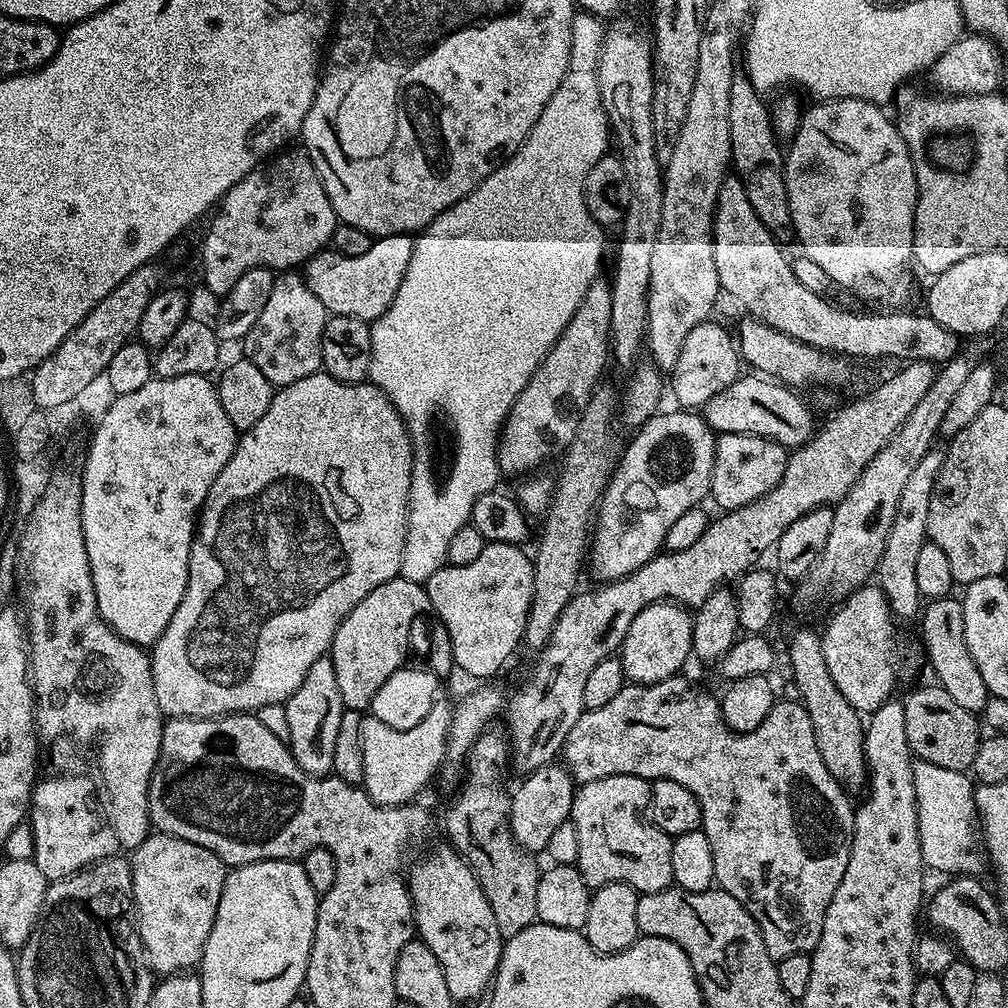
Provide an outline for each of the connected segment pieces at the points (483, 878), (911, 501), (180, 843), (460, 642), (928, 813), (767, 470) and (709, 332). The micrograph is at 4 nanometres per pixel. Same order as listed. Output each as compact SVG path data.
M486 730L472 744L466 753L468 760L468 777L460 788L460 793L452 800L448 813L444 816L444 828L448 831L451 847L455 848L472 868L478 878L486 898L490 902L490 910L494 910L494 922L498 922L501 937L507 938L526 930L537 923L538 882L541 869L536 868L537 857L512 837L508 825L508 805L510 803L509 789L504 789L504 771L510 768L510 741L503 731Z
M931 450L911 471L910 478L907 479L906 486L899 495L893 526L890 528L889 537L886 538L880 564L876 567L875 575L880 576L878 586L888 599L893 617L901 621L902 619L915 621L922 608L922 597L918 590L918 582L914 582L914 573L916 573L918 550L922 550L922 546L928 540L930 498L934 494L934 482L942 470L943 461L943 451Z
M163 834L147 836L131 853L130 863L136 923L140 930L140 940L144 944L144 955L148 958L148 967L160 978L195 969L204 953L206 938L210 938L210 926L214 926L218 902L222 898L226 865L214 853L206 850L206 846Z
M495 542L485 543L482 554L478 554L478 558L474 562L470 562L470 566L454 566L448 564L438 570L438 574L430 574L430 578L427 582L428 597L432 603L432 612L435 619L439 623L446 626L446 634L450 638L450 646L452 647L452 663L457 669L461 668L468 676L473 676L476 682L484 682L487 676L492 676L508 659L512 656L512 651L517 647L521 647L524 639L524 631L526 630L526 618L528 617L528 611L530 610L530 602L532 601L532 595L534 594L534 560L531 555L528 556L524 553L523 547L514 544L498 544Z
M925 760L913 763L912 769L914 770L914 790L916 791L916 817L918 818L918 826L920 827L920 845L922 846L922 858L924 859L925 865L931 871L933 868L936 872L952 872L948 874L979 877L981 875L980 871L986 868L986 849L982 839L981 829L978 827L976 788L974 787L973 777L962 772L955 772L954 770L942 770L942 766L934 766Z
M729 432L717 435L710 500L720 510L731 510L762 498L774 490L774 486L778 486L786 470L788 457L789 453L783 446L761 436L743 436Z
M712 318L703 320L701 324L694 326L694 330L690 330L690 334L686 334L686 342L682 342L682 354L678 354L676 367L671 369L670 392L676 395L676 400L680 403L677 405L681 409L703 409L704 404L710 402L710 398L714 398L714 394L722 394L722 390L726 390L726 386L730 386L742 375L742 357L733 333L731 336L722 325L715 324L714 321L715 319Z

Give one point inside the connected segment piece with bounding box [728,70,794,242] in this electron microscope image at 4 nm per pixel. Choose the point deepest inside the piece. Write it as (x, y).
(756, 159)

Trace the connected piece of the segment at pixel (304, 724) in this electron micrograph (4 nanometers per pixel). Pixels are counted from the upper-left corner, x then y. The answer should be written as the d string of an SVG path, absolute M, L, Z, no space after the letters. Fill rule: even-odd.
M331 655L319 656L306 670L306 678L298 690L284 704L286 719L290 721L290 738L287 745L292 749L294 758L302 770L312 776L326 776L332 772L334 762L334 741L338 735L338 722L342 722L345 706L342 694L338 694L338 674L334 674Z

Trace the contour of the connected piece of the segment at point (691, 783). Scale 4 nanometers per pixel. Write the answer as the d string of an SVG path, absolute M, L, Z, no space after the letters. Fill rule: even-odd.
M677 674L653 684L625 683L624 688L618 690L618 695L612 701L606 702L606 706L585 710L578 718L578 722L574 722L574 730L570 730L568 741L564 743L562 763L571 772L577 785L589 784L607 776L640 776L649 782L669 780L686 786L686 790L690 790L690 794L698 798L702 831L710 838L710 846L714 850L716 884L723 891L738 898L742 906L746 906L749 914L756 919L762 930L762 942L766 942L766 950L772 955L773 960L778 962L782 958L790 958L790 954L803 952L810 954L818 946L830 898L834 898L834 890L838 890L838 882L842 882L842 874L846 874L846 862L850 862L856 813L854 804L848 801L849 793L832 777L830 770L826 770L826 762L822 762L822 754L818 754L814 726L810 726L810 714L804 709L803 703L796 701L795 704L792 700L777 699L772 705L770 714L766 714L762 726L758 726L752 732L734 732L722 718L719 699L700 688L692 688L691 682L683 680L682 677L683 675Z

